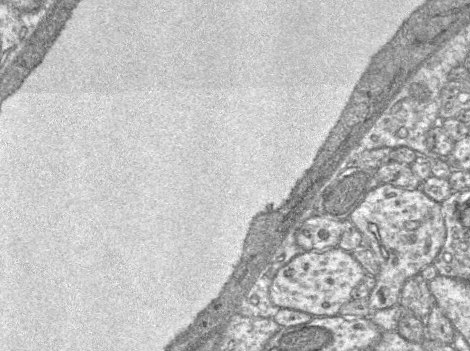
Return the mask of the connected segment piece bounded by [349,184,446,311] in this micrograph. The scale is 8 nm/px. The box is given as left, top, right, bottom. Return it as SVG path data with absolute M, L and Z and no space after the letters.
M380 184L366 194L350 214L349 220L368 239L369 248L373 251L380 267L376 276L376 285L369 295L369 306L372 311L399 304L404 283L419 274L424 267L432 264L445 242L446 228L441 204L428 197L420 188L407 190L391 184Z

